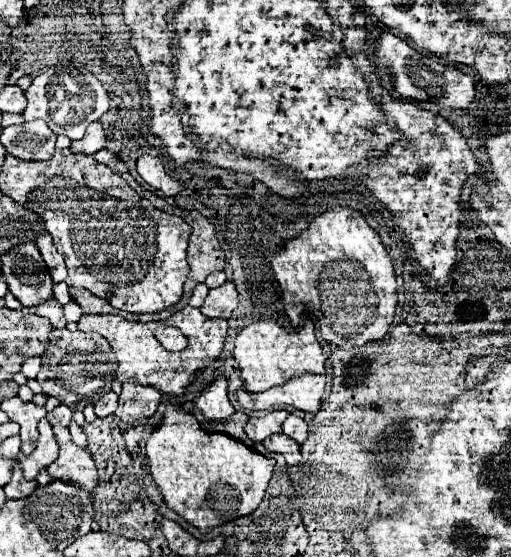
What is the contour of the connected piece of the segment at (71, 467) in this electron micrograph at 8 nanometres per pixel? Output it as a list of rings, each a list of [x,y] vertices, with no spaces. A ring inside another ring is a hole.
[[[55,425],[53,435],[59,445],[59,459],[47,469],[51,479],[69,481],[79,485],[81,489],[91,491],[97,485],[97,467],[93,457],[83,447],[71,441],[67,427]]]

